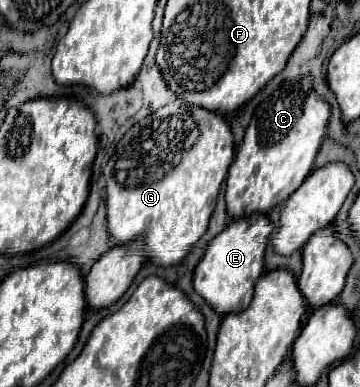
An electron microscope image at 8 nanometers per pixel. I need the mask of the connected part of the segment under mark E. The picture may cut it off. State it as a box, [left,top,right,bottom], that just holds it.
[194,214,274,312]

